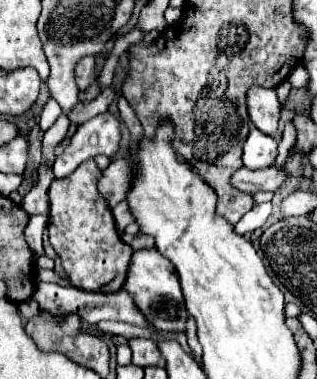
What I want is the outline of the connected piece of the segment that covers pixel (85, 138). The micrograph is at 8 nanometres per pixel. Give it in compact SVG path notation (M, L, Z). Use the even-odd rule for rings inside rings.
M104 112L78 126L72 134L70 146L54 162L54 176L68 176L84 161L93 159L94 154L112 156L118 150L120 128L118 120Z

